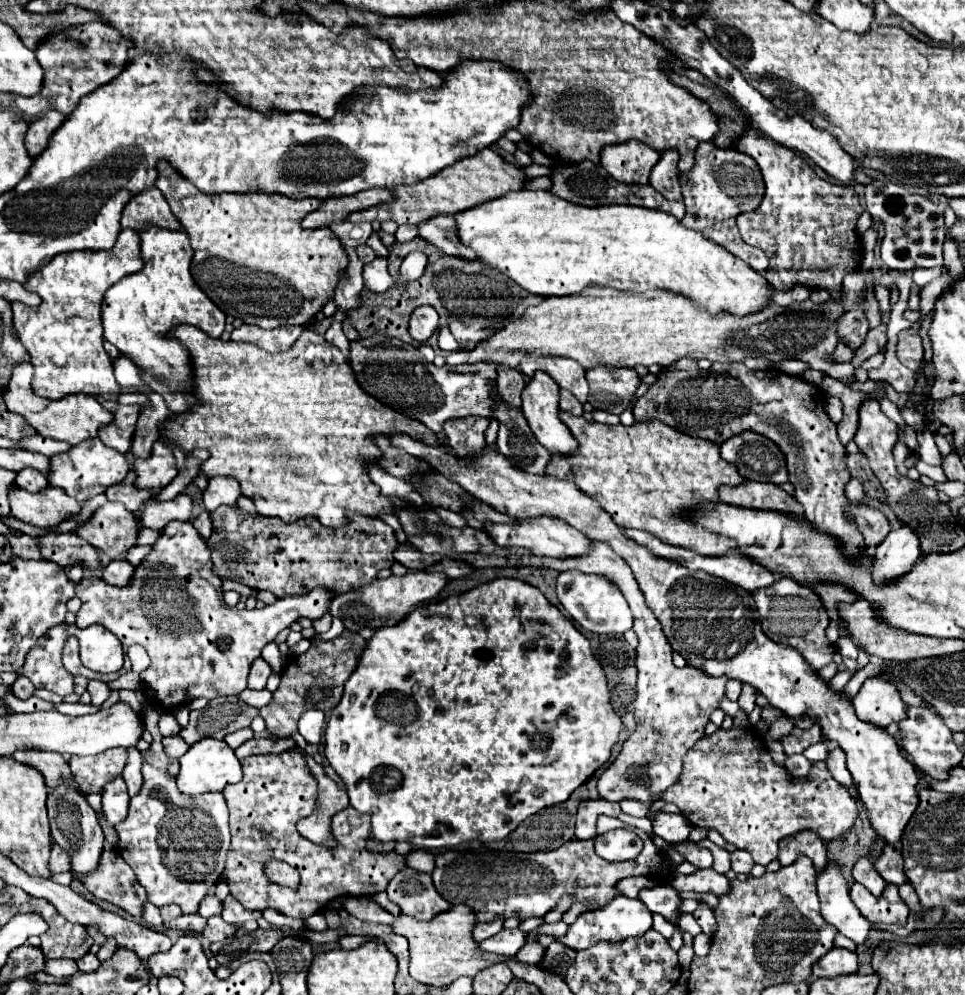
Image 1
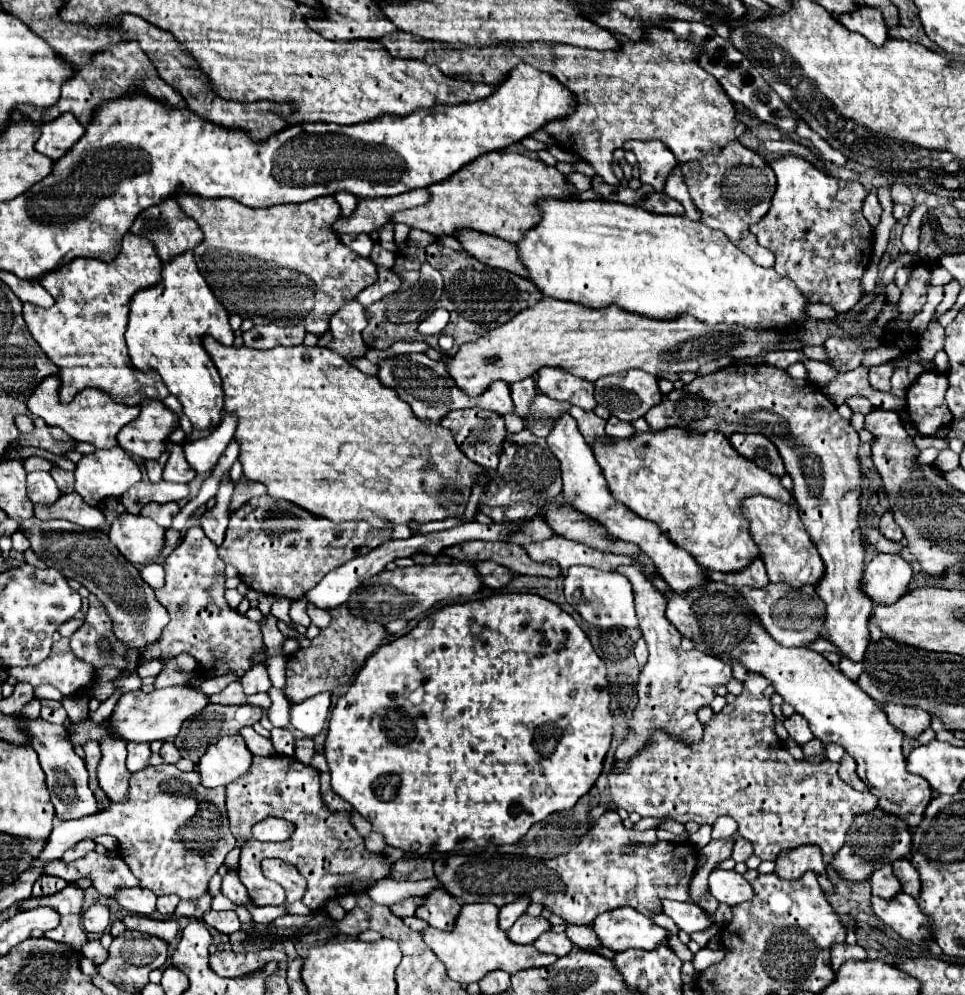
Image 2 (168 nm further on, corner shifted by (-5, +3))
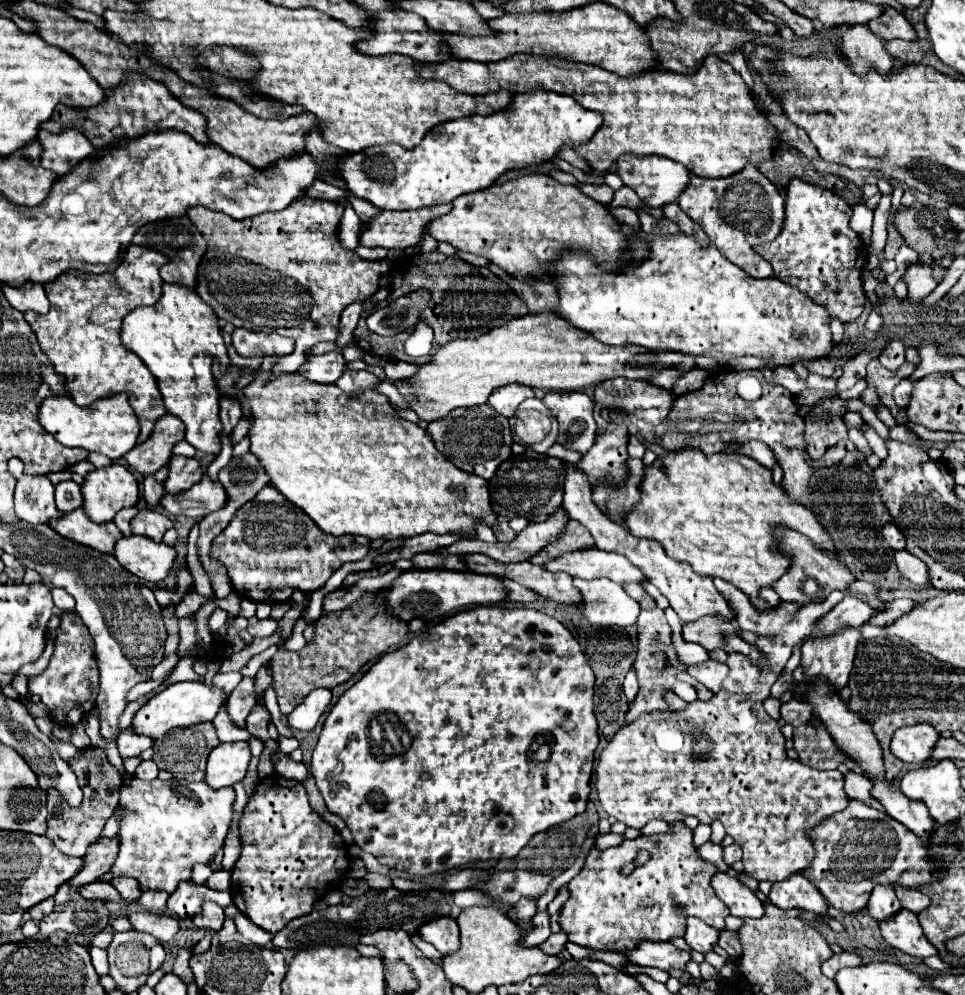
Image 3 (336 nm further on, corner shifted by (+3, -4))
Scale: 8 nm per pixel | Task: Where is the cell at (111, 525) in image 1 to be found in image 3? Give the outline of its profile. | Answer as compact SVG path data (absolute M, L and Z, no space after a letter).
M128 536L116 542L114 556L144 584L160 584L170 574L178 552L174 546L168 546L164 542L158 544L150 538Z

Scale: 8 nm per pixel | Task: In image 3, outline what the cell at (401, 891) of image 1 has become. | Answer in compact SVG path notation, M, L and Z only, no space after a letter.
M438 918L424 926L420 926L420 936L436 946L444 956L454 954L460 950L460 938L458 938L458 924L452 918Z

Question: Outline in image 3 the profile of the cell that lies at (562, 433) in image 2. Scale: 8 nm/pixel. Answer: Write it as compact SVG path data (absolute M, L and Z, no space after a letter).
M566 464L568 474L566 474L566 484L564 484L564 508L568 510L570 518L582 522L590 534L596 540L596 548L598 550L606 550L606 552L618 552L622 556L626 556L634 566L638 566L644 576L648 578L648 582L652 582L670 602L670 608L676 610L676 614L680 616L682 622L694 622L698 618L710 616L710 614L718 614L726 620L732 620L736 614L730 608L728 600L714 588L710 578L698 576L688 564L684 562L674 562L672 558L668 558L664 554L664 550L660 550L660 546L656 546L656 542L648 542L646 538L636 538L630 532L626 532L620 524L614 524L612 520L608 520L592 502L592 488L588 486L588 480L584 478L584 474L580 474L572 464Z

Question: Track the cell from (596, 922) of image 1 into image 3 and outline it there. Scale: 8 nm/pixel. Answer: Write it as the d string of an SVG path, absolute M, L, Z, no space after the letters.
M644 942L640 950L630 950L626 956L630 958L632 964L652 966L664 972L686 970L686 964L692 960L688 952L678 950L674 944L658 944L658 942Z

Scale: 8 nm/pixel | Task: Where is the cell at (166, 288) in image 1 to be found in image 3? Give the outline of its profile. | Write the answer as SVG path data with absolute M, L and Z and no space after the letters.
M164 284L162 298L148 308L132 310L122 324L122 342L156 376L168 414L176 414L186 424L186 442L204 454L220 454L222 422L218 416L220 390L214 382L214 358L230 366L218 318L204 300L178 284Z

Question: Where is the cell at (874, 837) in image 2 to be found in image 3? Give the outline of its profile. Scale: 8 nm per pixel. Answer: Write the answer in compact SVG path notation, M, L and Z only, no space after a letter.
M850 801L848 808L842 812L836 812L822 820L818 826L814 826L808 832L808 838L814 846L814 860L800 870L804 878L808 878L818 892L824 896L824 900L834 906L836 910L844 914L856 914L866 908L868 898L876 884L882 886L904 886L904 888L918 888L922 884L930 884L934 880L940 880L946 876L946 870L930 860L928 846L930 842L924 838L918 838L912 834L906 826L892 820L890 816L858 801Z

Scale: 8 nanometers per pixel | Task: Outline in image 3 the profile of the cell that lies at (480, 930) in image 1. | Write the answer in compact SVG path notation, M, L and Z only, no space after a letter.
M522 898L514 904L514 908L508 912L510 918L532 918L536 914L536 900Z

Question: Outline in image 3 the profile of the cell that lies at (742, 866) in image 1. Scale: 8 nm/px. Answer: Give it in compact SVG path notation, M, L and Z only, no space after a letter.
M730 844L730 846L726 846L724 848L724 854L722 854L722 858L724 858L724 862L726 864L734 864L734 862L738 862L740 858L742 858L742 848L738 846L738 844Z

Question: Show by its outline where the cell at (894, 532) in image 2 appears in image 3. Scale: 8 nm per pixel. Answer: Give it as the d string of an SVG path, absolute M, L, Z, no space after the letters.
M886 524L884 528L882 528L882 534L884 534L884 540L890 544L890 548L894 548L894 550L904 550L906 548L906 538L904 538L904 534L898 530L898 526L896 524Z

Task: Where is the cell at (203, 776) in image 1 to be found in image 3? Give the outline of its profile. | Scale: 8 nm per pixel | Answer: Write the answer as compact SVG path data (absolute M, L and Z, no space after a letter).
M228 742L216 746L208 756L206 782L212 788L224 788L240 782L246 776L250 764L248 742Z

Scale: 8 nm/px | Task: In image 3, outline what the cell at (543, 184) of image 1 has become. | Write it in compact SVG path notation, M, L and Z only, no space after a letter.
M618 207L612 210L612 215L620 223L627 223L635 230L638 230L640 228L640 222L635 210L627 207Z

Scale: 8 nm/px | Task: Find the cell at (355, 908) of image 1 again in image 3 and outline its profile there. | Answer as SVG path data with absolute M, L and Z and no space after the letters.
M412 934L410 938L412 938L412 940L418 944L418 948L424 952L424 956L426 956L426 958L430 958L434 964L442 966L442 962L440 962L440 960L442 960L442 954L440 954L440 952L438 952L434 946L428 946L428 942L424 942L424 940L422 940L418 934Z

